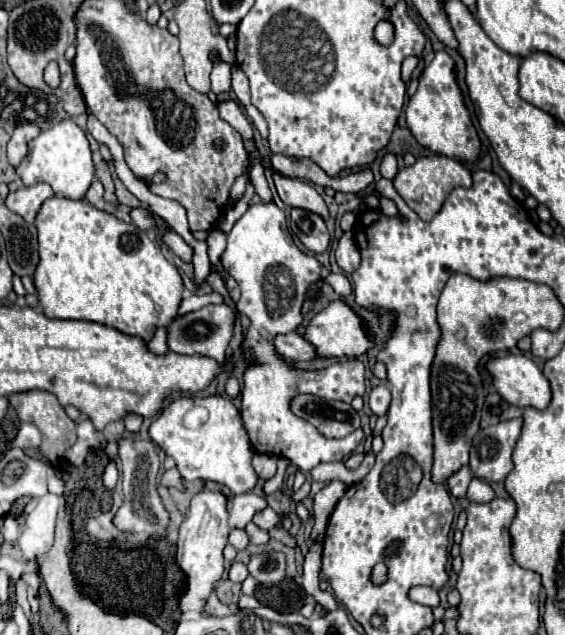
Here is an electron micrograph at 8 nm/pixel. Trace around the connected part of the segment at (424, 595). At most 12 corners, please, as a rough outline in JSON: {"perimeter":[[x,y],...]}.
{"perimeter":[[414,586],[408,596],[424,606],[438,606],[438,592],[430,586]]}

